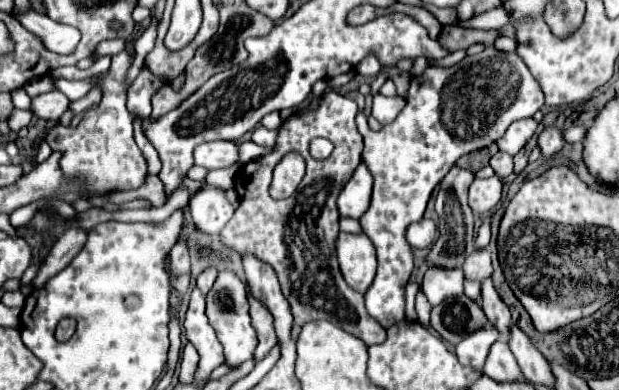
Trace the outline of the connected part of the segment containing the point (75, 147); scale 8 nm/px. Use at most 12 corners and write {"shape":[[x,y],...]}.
{"shape":[[133,48],[93,80],[103,100],[47,136],[63,174],[95,194],[139,188],[125,80]]}

